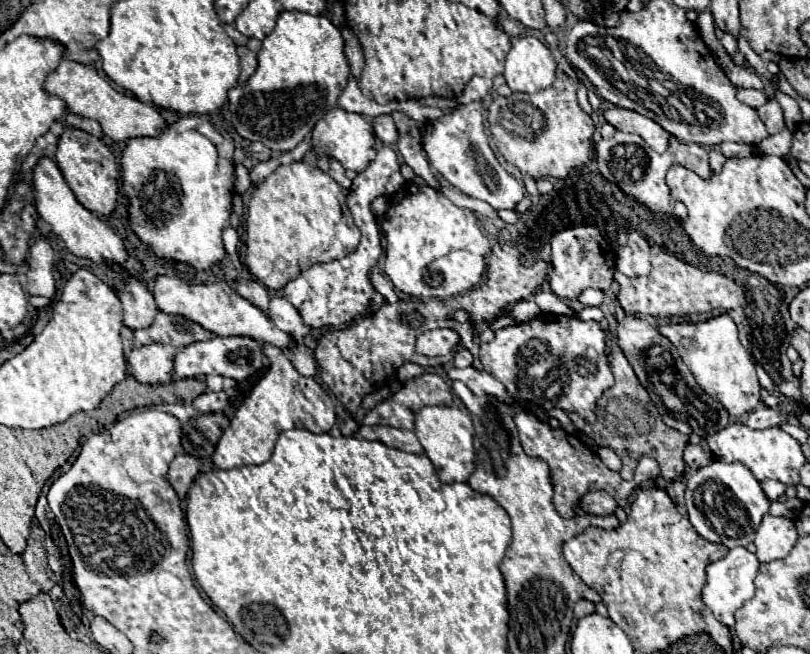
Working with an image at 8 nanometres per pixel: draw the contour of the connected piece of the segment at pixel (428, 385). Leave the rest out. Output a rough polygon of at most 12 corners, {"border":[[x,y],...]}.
{"border":[[438,375],[408,381],[378,403],[364,425],[414,429],[416,409],[452,405]]}

